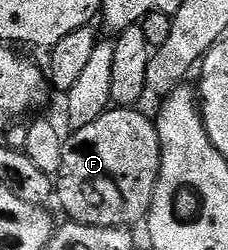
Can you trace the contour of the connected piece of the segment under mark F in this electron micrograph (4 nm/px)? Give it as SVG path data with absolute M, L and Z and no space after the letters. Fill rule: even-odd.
M111 106L89 126L72 131L64 139L61 170L54 177L53 188L57 193L57 204L59 200L60 206L71 215L68 217L74 223L102 228L126 228L134 225L134 220L142 221L146 217L159 177L161 146L154 119L139 110L135 106Z

